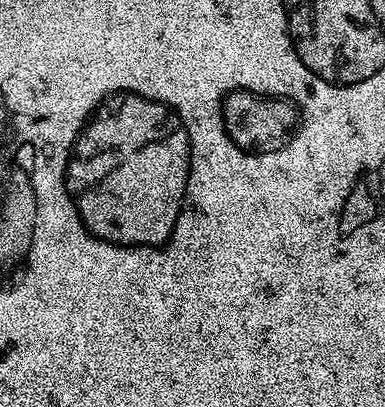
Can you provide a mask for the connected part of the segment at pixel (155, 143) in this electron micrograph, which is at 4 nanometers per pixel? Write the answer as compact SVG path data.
M126 93L104 99L94 112L93 123L107 128L96 137L91 159L72 158L65 167L65 191L87 226L86 234L120 247L164 246L176 234L179 214L183 207L185 211L187 180L191 178L191 146L185 125L164 103Z

